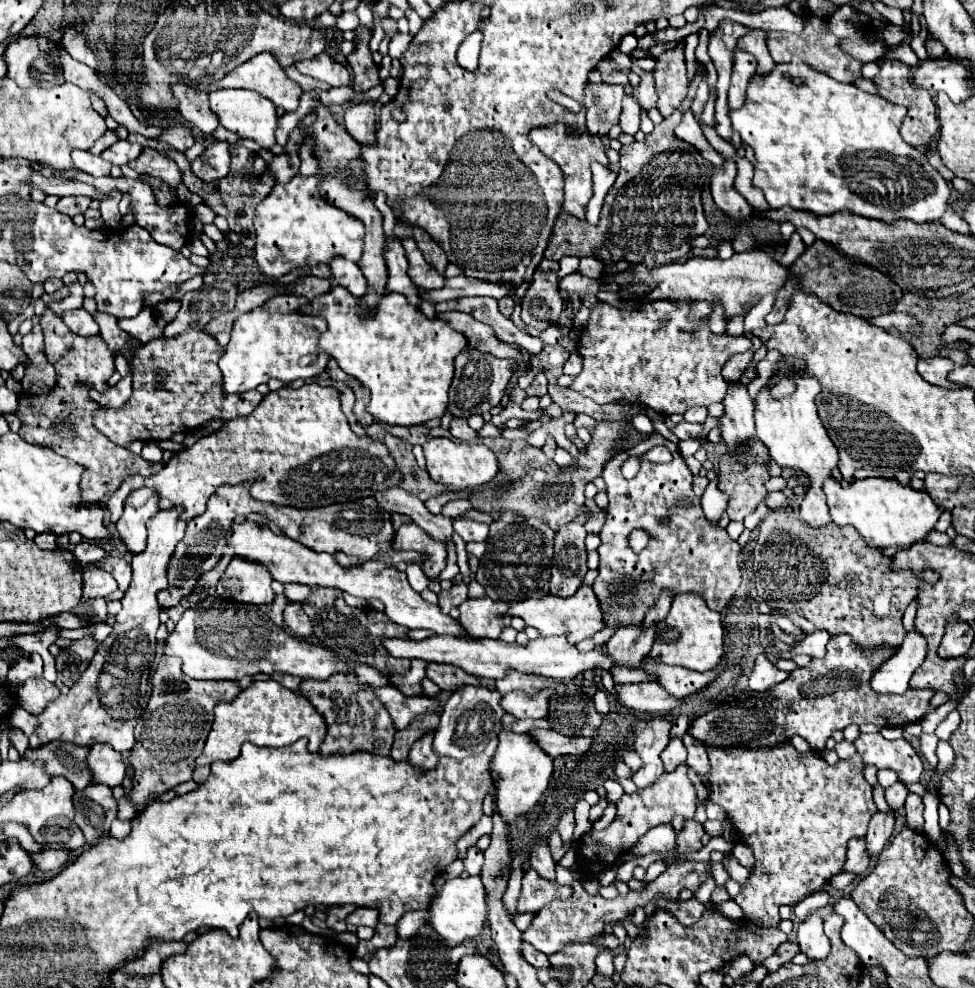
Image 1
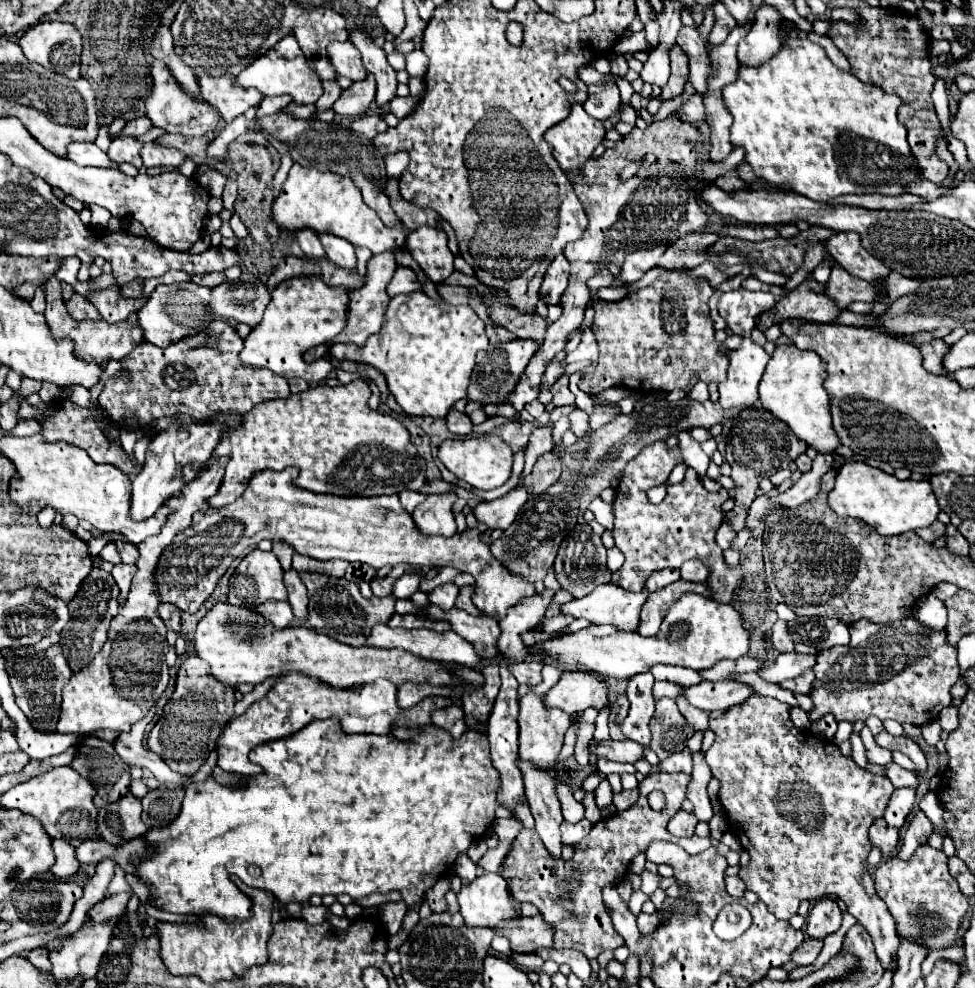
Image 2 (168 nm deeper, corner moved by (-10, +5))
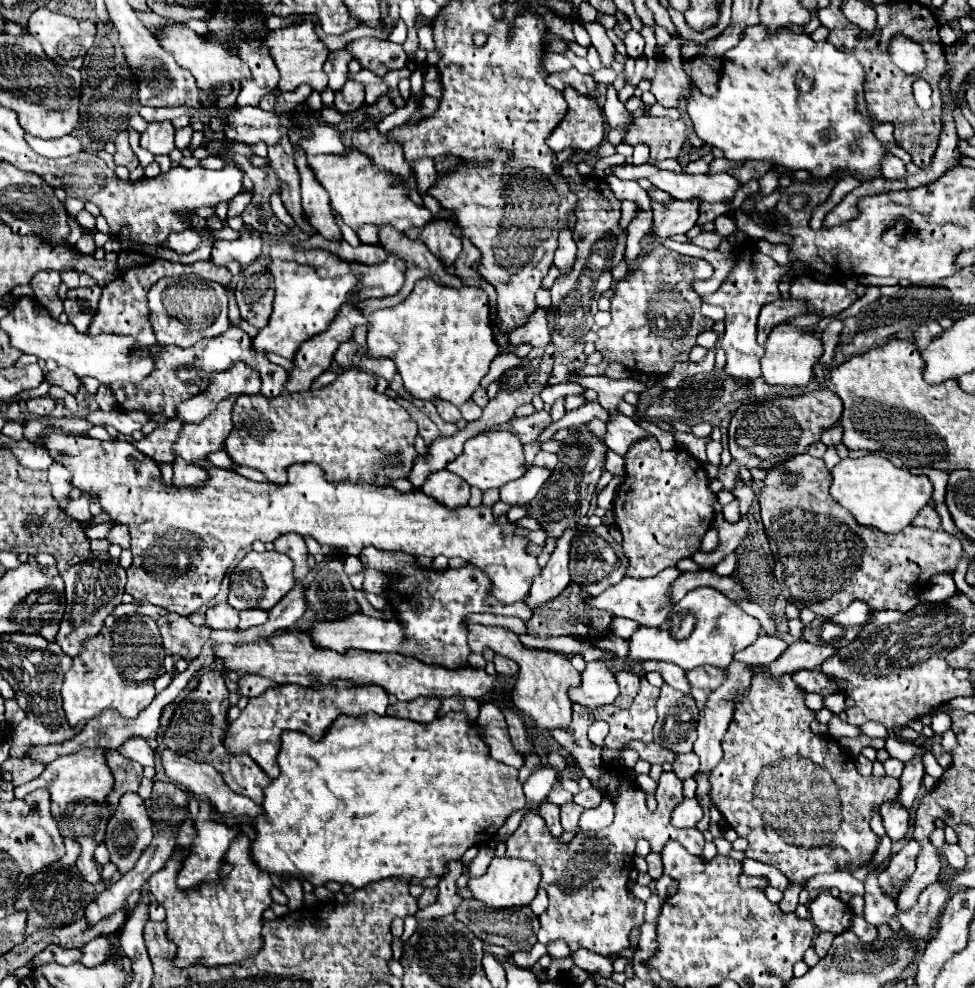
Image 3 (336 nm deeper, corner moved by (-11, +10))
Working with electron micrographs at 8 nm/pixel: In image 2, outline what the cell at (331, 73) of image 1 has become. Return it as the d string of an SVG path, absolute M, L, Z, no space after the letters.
M333 41L327 47L327 51L331 55L331 61L333 61L337 75L345 75L353 81L363 81L367 77L367 69L363 67L359 49L351 41L345 41L345 43Z

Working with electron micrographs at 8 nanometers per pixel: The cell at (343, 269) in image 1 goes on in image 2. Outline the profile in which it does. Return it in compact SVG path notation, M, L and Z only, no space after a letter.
M319 235L319 241L323 243L323 249L327 253L327 257L343 267L343 269L355 269L355 247L351 247L351 243L347 243L345 239L339 239L335 235Z

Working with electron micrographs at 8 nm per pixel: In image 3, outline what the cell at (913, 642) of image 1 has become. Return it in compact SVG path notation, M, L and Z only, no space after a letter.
M940 574L936 578L932 578L932 582L928 584L928 588L922 592L922 602L926 604L940 604L950 600L956 594L956 584L952 580L950 574Z

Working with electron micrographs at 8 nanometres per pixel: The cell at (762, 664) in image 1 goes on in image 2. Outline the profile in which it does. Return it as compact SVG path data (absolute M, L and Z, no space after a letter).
M809 669L809 671L805 671L803 675L799 675L797 679L789 679L789 681L785 681L783 687L789 689L789 691L793 691L793 693L803 693L803 695L807 695L809 689L811 689L813 679L815 679L815 677L813 677L813 671Z

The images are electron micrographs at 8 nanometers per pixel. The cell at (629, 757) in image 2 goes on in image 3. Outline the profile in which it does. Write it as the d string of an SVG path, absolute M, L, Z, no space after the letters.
M640 740L628 742L626 750L636 750L640 760L646 760L650 764L664 764L664 762L672 762L672 758L676 758L670 750L664 750L662 746L646 744L646 742L640 742Z

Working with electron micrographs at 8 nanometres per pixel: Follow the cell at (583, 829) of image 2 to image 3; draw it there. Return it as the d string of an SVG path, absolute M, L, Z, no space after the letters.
M570 802L570 804L564 804L562 806L562 812L560 812L560 820L562 820L562 828L564 830L576 830L578 828L578 820L582 816L584 808Z

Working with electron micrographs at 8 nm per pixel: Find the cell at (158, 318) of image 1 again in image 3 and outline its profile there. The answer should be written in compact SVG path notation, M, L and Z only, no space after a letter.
M196 274L158 280L150 288L148 300L150 300L150 322L154 328L156 340L160 344L176 344L176 346L188 348L200 338L222 334L230 326L228 296L226 296L224 286L220 286L218 282L204 280Z

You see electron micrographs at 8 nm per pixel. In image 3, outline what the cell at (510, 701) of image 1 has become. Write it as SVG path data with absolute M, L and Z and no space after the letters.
M600 660L588 662L580 678L582 678L580 686L568 690L568 696L574 704L586 708L600 708L612 704L620 694L612 670Z

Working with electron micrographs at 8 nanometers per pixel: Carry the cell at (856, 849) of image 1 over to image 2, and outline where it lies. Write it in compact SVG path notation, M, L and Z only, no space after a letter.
M875 819L875 823L869 827L869 839L873 847L879 847L883 855L891 855L899 843L899 829L897 827L887 827L885 819Z

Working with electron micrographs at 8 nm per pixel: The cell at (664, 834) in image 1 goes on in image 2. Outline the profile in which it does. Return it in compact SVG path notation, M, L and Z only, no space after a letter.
M677 811L675 817L669 821L667 829L669 829L669 833L675 835L675 837L691 837L697 823L699 823L699 819L695 819L693 813Z

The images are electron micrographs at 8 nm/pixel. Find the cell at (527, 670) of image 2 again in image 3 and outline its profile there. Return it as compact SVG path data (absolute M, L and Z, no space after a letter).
M494 656L494 666L496 666L496 672L498 674L504 674L504 676L516 676L518 674L518 666L510 658Z

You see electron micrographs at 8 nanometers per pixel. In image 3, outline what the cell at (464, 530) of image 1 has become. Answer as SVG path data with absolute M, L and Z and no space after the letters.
M532 466L526 470L522 478L512 480L500 488L500 500L510 506L524 506L538 494L540 486L548 480L548 476L550 476L548 468Z

